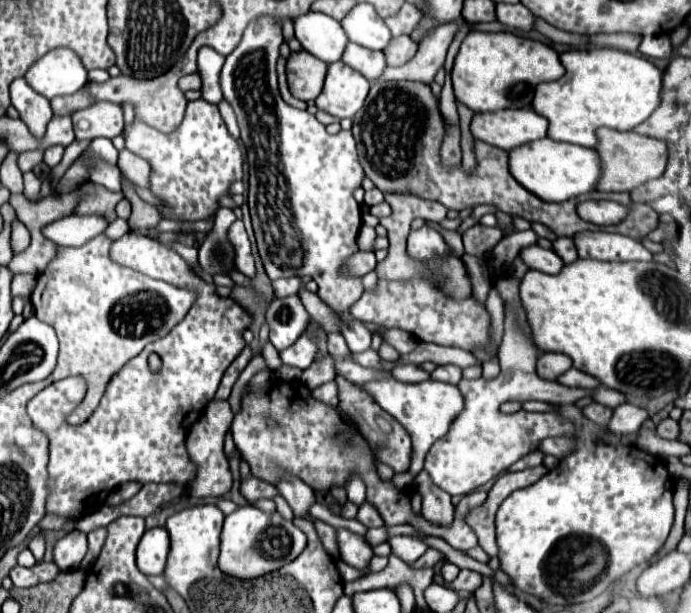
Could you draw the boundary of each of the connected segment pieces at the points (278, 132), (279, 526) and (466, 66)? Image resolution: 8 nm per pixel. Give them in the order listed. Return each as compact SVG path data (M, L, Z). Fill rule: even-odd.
M257 19L257 23L251 23L247 27L237 49L225 57L225 65L221 69L221 89L237 115L241 127L241 141L247 149L249 211L253 219L259 255L263 259L269 279L273 281L283 275L295 273L311 275L319 285L317 295L347 323L347 327L343 329L343 337L349 349L353 353L363 353L371 349L371 333L363 327L361 321L349 315L349 307L363 295L363 285L359 279L341 277L339 269L345 257L357 251L355 239L361 225L361 205L353 199L353 189L361 185L365 173L357 159L357 147L351 131L339 131L337 135L329 135L325 125L321 125L315 115L295 109L283 101L277 87L277 59L281 43L281 27L277 27L277 23L273 23L271 19Z
M241 505L231 515L225 517L223 533L221 533L221 555L219 567L233 577L259 577L271 573L285 563L293 561L305 549L307 537L295 527L293 521L281 517L277 511L265 513L253 505Z
M471 31L453 63L453 89L457 101L475 113L491 113L503 109L529 109L539 83L557 81L565 75L555 49L545 43L517 37L513 33L483 33Z

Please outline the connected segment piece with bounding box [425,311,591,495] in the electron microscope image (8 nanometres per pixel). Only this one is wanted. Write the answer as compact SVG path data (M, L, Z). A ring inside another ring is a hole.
M505 311L505 335L498 351L501 373L495 379L461 379L459 391L465 399L463 411L451 423L449 433L433 443L425 457L425 471L433 479L433 483L447 491L449 495L467 495L477 487L485 485L489 479L501 475L509 469L517 459L535 451L539 441L545 437L561 437L571 435L573 427L555 413L511 413L503 415L499 405L515 399L533 399L545 403L571 403L571 395L591 395L587 389L571 389L559 385L557 381L541 379L535 371L537 347L521 335L521 329L515 325L513 317Z

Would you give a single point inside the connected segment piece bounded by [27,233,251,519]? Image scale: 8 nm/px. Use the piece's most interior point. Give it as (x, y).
(137, 433)

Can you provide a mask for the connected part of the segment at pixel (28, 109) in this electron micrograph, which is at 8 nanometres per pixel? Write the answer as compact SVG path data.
M15 79L11 83L11 103L19 111L19 117L25 121L29 131L33 131L35 137L43 137L45 127L53 117L49 99L33 91L25 79Z

